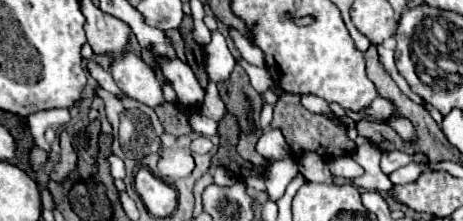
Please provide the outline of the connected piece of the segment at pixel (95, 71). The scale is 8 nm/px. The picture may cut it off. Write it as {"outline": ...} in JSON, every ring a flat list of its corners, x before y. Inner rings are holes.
{"outline":[[86,61,86,69,88,69,88,73,100,83,100,87,104,87,104,89,110,91,110,93,114,93,116,97,122,97,122,93,120,93,120,89,116,87,110,71,104,71,104,69,102,69,98,63,94,63,94,61]]}

